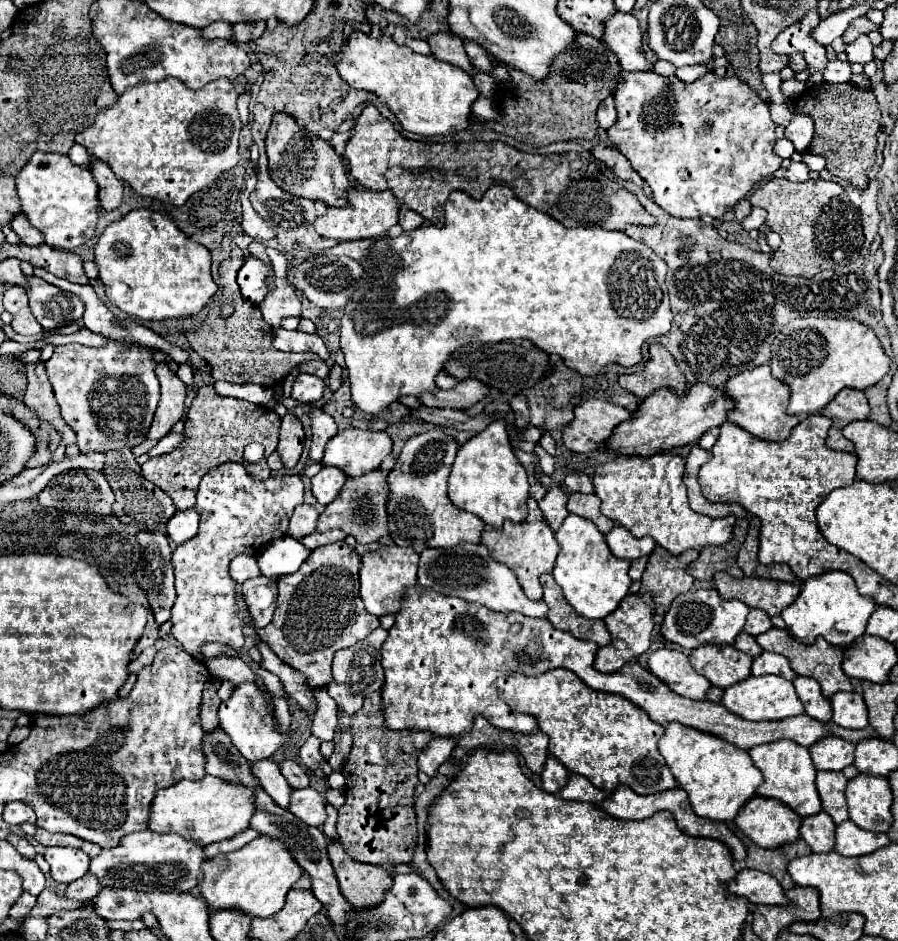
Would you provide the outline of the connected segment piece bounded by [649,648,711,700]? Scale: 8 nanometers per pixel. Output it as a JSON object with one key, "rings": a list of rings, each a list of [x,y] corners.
{"rings":[[[657,650],[649,656],[649,670],[665,682],[675,694],[691,698],[691,700],[705,700],[707,690],[711,688],[709,680],[693,670],[689,658],[679,650]]]}

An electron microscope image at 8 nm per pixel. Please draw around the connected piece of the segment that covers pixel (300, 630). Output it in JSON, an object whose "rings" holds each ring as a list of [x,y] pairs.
{"rings":[[[341,540],[341,542],[335,542],[335,544],[327,544],[327,546],[323,546],[323,548],[315,548],[315,550],[309,554],[307,562],[303,562],[303,566],[301,566],[295,574],[291,574],[291,578],[279,578],[279,582],[277,582],[277,584],[279,584],[279,598],[277,598],[275,616],[273,616],[273,620],[271,620],[265,628],[259,628],[259,630],[257,630],[259,638],[261,638],[285,664],[289,664],[291,668],[295,668],[295,670],[299,670],[299,672],[303,672],[303,674],[307,676],[307,682],[309,682],[311,688],[321,688],[321,686],[327,686],[327,684],[331,682],[331,660],[333,660],[333,654],[335,654],[337,650],[353,646],[355,642],[367,638],[375,628],[379,628],[379,618],[373,616],[373,614],[369,614],[369,612],[365,610],[361,598],[359,598],[359,566],[361,566],[361,558],[359,558],[357,550],[351,548],[351,546],[347,546],[347,542],[343,542],[343,540]]]}

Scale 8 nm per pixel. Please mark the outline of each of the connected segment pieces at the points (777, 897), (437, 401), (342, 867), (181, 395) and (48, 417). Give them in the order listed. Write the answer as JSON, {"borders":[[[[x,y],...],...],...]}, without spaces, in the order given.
{"borders":[[[[749,868],[739,870],[737,876],[731,882],[727,882],[727,888],[753,904],[771,904],[771,906],[787,904],[787,898],[779,882],[775,882],[775,878],[771,878],[769,874],[761,874],[759,870]]],[[[475,378],[461,380],[451,390],[433,390],[419,396],[419,402],[423,406],[431,408],[455,408],[455,410],[467,410],[469,406],[477,404],[481,398],[487,396],[487,388],[481,382],[475,382]]],[[[329,842],[329,858],[335,868],[341,894],[353,904],[353,908],[365,910],[385,900],[385,892],[391,890],[393,878],[381,866],[351,860],[341,848],[341,842]]],[[[159,364],[157,366],[157,378],[161,382],[161,400],[153,418],[153,424],[149,428],[147,438],[151,440],[159,440],[163,436],[167,436],[171,432],[171,428],[175,426],[175,422],[181,420],[183,416],[183,400],[185,400],[185,384],[165,366]]],[[[43,362],[29,364],[29,366],[25,366],[25,370],[27,370],[25,374],[27,374],[29,384],[27,384],[27,392],[23,396],[23,402],[31,410],[35,410],[41,420],[53,424],[61,432],[65,444],[75,444],[75,432],[61,418],[59,404],[55,402],[55,396],[51,394],[51,384],[49,384],[47,374],[45,374],[45,364]]]]}

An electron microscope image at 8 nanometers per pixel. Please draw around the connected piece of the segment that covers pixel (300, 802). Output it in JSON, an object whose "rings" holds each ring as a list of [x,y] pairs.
{"rings":[[[313,788],[293,790],[287,810],[291,814],[295,814],[295,818],[299,818],[301,822],[305,822],[309,826],[315,826],[315,828],[323,826],[323,822],[327,818],[323,796]]]}

